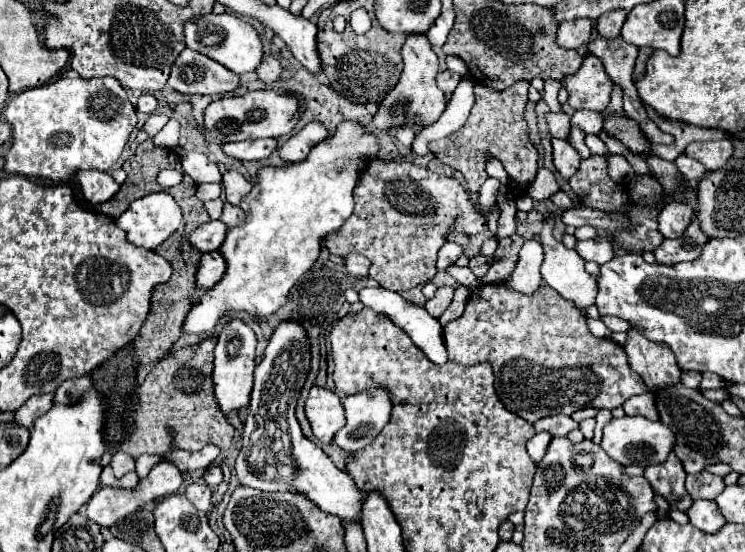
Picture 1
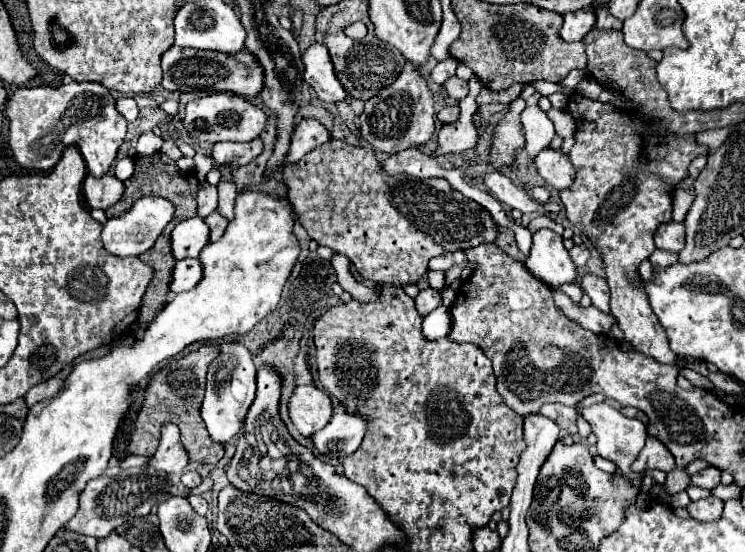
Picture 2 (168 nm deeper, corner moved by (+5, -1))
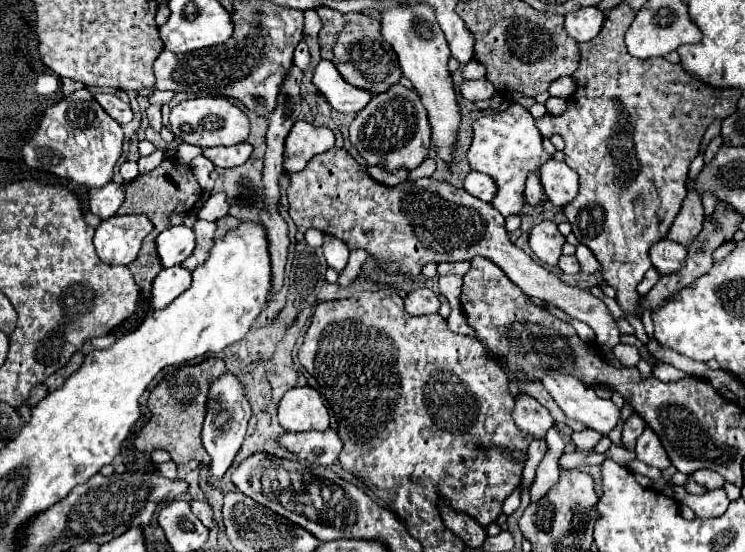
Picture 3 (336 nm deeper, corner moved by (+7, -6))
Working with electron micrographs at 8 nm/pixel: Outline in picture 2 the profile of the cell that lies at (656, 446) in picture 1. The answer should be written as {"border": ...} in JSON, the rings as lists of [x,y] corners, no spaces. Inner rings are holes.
{"border":[[[597,403],[597,405],[589,405],[589,407],[583,407],[579,411],[579,415],[591,425],[593,433],[597,435],[597,453],[609,461],[613,461],[621,471],[623,475],[629,473],[629,465],[635,461],[637,453],[641,451],[641,447],[645,445],[645,439],[647,439],[647,429],[645,425],[639,421],[639,419],[629,419],[625,417],[621,411],[613,409],[611,405],[607,403]]]}

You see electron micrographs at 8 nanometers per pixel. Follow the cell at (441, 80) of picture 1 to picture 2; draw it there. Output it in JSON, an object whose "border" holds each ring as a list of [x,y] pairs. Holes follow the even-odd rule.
{"border":[[[457,75],[445,81],[445,89],[447,89],[449,97],[453,97],[453,99],[457,99],[457,101],[459,101],[459,99],[463,99],[463,97],[469,93],[467,81],[461,81]]]}

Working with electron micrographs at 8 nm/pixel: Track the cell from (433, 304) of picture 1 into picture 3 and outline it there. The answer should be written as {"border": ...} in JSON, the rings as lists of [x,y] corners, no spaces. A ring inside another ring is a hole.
{"border":[[[417,288],[405,296],[405,310],[413,316],[423,314],[437,314],[441,302],[437,300],[435,292],[429,288]]]}

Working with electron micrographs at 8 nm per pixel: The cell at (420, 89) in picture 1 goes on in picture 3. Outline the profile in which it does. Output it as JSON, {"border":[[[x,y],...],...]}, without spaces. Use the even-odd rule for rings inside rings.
{"border":[[[393,84],[385,94],[373,96],[371,102],[361,112],[357,112],[349,126],[349,138],[359,154],[367,160],[367,164],[383,164],[389,170],[401,166],[413,170],[427,158],[431,126],[421,98],[405,86]]]}

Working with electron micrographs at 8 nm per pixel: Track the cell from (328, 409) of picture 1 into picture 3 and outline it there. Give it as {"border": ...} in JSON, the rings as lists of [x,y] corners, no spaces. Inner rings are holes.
{"border":[[[291,388],[279,400],[279,424],[285,432],[327,430],[329,412],[322,395],[311,388]]]}

